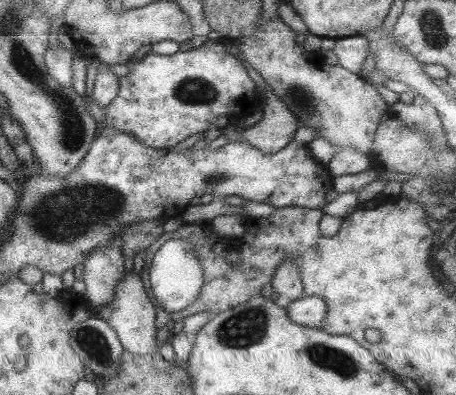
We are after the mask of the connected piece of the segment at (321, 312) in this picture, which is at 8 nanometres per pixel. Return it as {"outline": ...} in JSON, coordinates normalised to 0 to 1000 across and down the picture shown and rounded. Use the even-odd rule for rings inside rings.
{"outline":[[[664,749],[627,780],[634,810],[673,830],[702,830],[717,810],[717,772],[700,749]]]}

